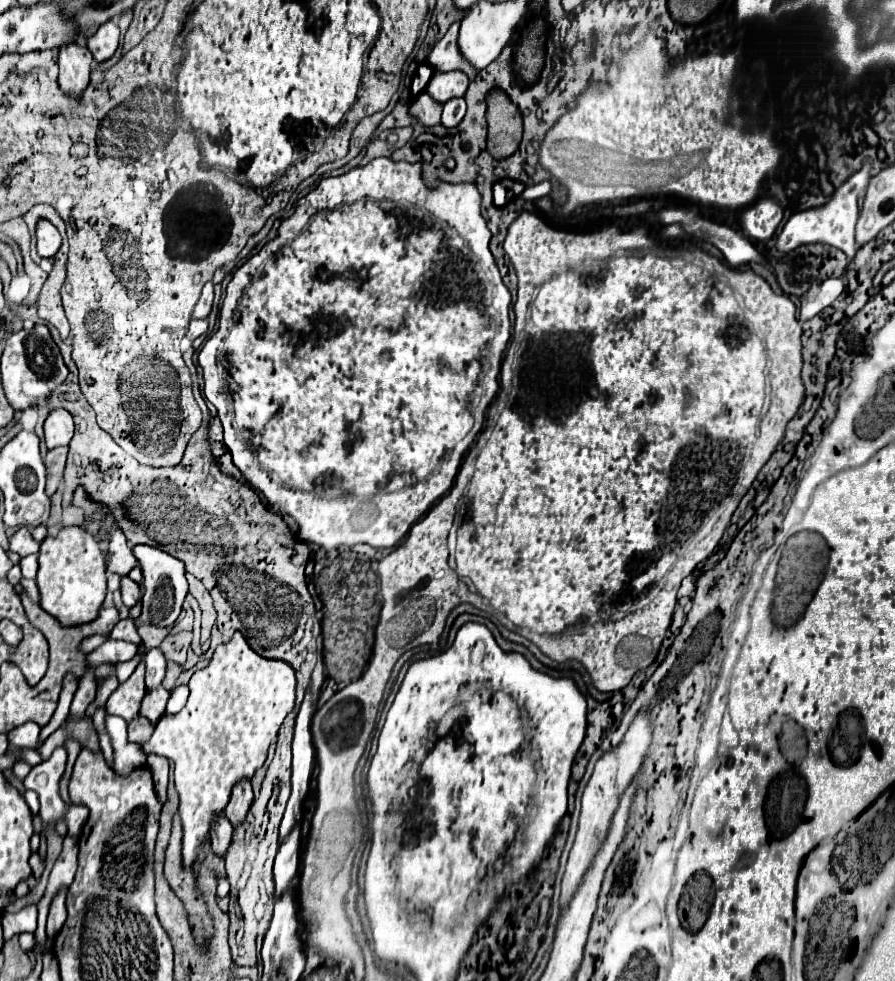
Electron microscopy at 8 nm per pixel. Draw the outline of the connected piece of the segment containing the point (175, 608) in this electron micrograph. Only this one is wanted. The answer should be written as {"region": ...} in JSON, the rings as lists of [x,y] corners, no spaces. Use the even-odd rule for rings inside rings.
{"region":[[[135,546],[133,554],[139,562],[139,568],[143,570],[143,608],[139,620],[145,624],[153,624],[159,628],[171,626],[183,606],[183,600],[187,596],[187,580],[185,580],[185,566],[181,560],[169,556],[161,548],[155,546]]]}

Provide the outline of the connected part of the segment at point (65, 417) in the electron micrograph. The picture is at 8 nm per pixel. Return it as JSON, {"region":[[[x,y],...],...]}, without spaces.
{"region":[[[57,408],[47,416],[43,430],[45,430],[45,444],[49,450],[57,446],[67,446],[69,440],[73,438],[73,418],[67,410]]]}

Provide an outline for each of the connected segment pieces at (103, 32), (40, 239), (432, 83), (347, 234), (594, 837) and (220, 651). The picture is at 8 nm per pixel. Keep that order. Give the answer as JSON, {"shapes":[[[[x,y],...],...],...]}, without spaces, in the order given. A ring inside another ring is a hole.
{"shapes":[[[[109,20],[99,26],[99,30],[87,38],[87,48],[91,50],[95,62],[109,60],[119,48],[119,26]]],[[[41,220],[37,224],[37,252],[41,258],[53,258],[57,254],[61,246],[61,234],[57,232],[57,228],[47,222],[47,220]]],[[[453,70],[453,72],[445,72],[445,74],[433,74],[433,78],[429,80],[429,86],[427,86],[427,92],[429,92],[429,96],[433,96],[433,100],[437,100],[439,104],[445,104],[451,98],[465,96],[467,86],[469,86],[467,74]]],[[[381,156],[371,160],[363,168],[353,168],[351,172],[343,176],[323,178],[315,190],[311,190],[305,198],[297,202],[293,216],[281,222],[277,230],[277,238],[267,242],[259,254],[251,256],[233,274],[231,282],[227,284],[225,300],[223,300],[223,308],[219,316],[219,330],[205,342],[205,346],[199,352],[199,364],[203,368],[203,378],[205,378],[203,392],[207,400],[215,404],[219,412],[219,420],[225,430],[225,446],[229,448],[233,456],[233,464],[243,472],[243,476],[249,480],[253,488],[263,492],[269,504],[277,506],[283,514],[291,516],[299,524],[301,540],[313,542],[325,550],[335,550],[345,544],[347,546],[369,544],[377,550],[393,548],[405,538],[409,528],[427,512],[427,508],[431,508],[431,504],[437,502],[443,494],[447,494],[449,488],[453,486],[455,474],[459,470],[459,462],[463,454],[469,450],[473,438],[482,429],[487,407],[493,402],[499,390],[497,376],[500,374],[503,350],[507,346],[507,340],[511,338],[509,317],[511,294],[501,280],[493,254],[489,252],[489,240],[491,240],[491,232],[487,228],[487,222],[481,216],[481,194],[475,184],[439,182],[435,190],[429,190],[423,186],[419,162],[417,164],[393,162],[391,158]],[[379,198],[381,200],[385,198],[391,202],[397,202],[397,200],[413,202],[419,208],[427,210],[429,214],[437,216],[445,224],[441,224],[437,218],[431,216],[431,220],[427,218],[413,220],[415,224],[401,226],[399,220],[393,216],[393,212],[387,212],[383,210],[379,202],[373,202]]],[[[641,710],[633,718],[633,722],[631,722],[631,726],[629,726],[623,742],[617,748],[605,752],[597,760],[593,776],[591,776],[591,780],[589,780],[589,784],[587,784],[587,788],[583,792],[583,808],[581,808],[581,818],[579,818],[579,830],[577,830],[575,844],[573,844],[573,848],[569,852],[567,870],[565,870],[563,884],[561,884],[561,908],[567,906],[569,898],[573,896],[573,892],[577,890],[577,886],[581,884],[583,874],[587,872],[585,868],[589,868],[593,856],[597,854],[597,850],[601,846],[601,840],[605,840],[609,824],[611,824],[611,818],[613,818],[613,812],[615,812],[615,808],[617,808],[617,804],[619,804],[619,800],[621,800],[627,784],[633,780],[633,776],[637,774],[637,770],[643,764],[643,758],[645,758],[645,752],[647,752],[649,740],[651,740],[651,730],[653,730],[651,720],[649,720],[647,712]]],[[[241,632],[237,634],[239,636],[233,636],[229,644],[217,646],[209,664],[193,674],[189,682],[189,698],[185,708],[175,716],[163,714],[149,742],[139,744],[145,756],[157,754],[175,762],[175,788],[181,798],[179,816],[183,820],[183,864],[187,868],[195,862],[195,852],[201,846],[203,838],[209,834],[211,822],[219,812],[223,812],[225,804],[229,802],[233,784],[241,778],[249,780],[265,764],[269,744],[277,738],[277,732],[285,716],[295,706],[295,672],[285,662],[261,658],[249,648]]]]}

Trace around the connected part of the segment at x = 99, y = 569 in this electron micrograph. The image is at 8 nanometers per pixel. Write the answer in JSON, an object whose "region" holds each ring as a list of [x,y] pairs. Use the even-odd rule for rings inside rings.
{"region":[[[81,526],[61,528],[55,538],[47,536],[39,550],[39,606],[63,626],[89,624],[97,618],[99,608],[107,592],[107,574],[105,574],[105,554],[99,548],[99,542]]]}

